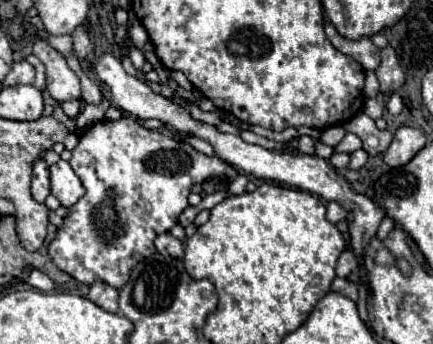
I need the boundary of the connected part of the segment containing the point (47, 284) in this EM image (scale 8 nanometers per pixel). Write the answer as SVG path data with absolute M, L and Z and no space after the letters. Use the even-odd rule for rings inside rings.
M33 270L31 274L29 274L29 280L27 280L33 288L37 288L37 290L43 290L43 292L51 292L53 288L55 288L55 284L51 282L51 278L45 274L45 272L41 272L41 270Z

